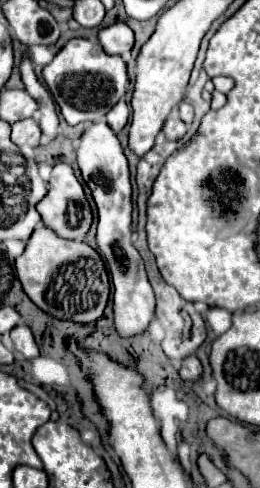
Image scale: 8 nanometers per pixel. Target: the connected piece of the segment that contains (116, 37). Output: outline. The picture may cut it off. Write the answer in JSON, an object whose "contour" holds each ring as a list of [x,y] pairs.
{"contour":[[[114,23],[98,31],[98,41],[106,53],[122,55],[130,53],[134,45],[134,33],[126,23]]]}

